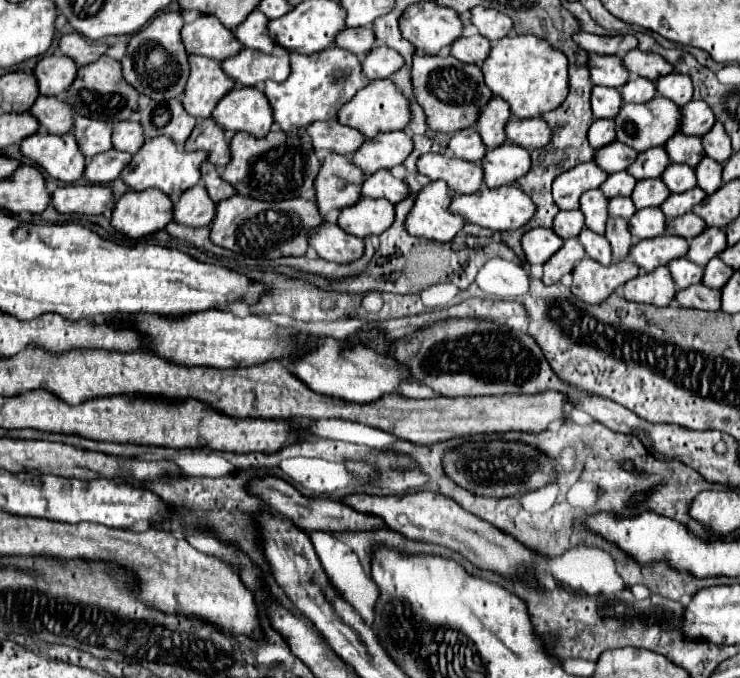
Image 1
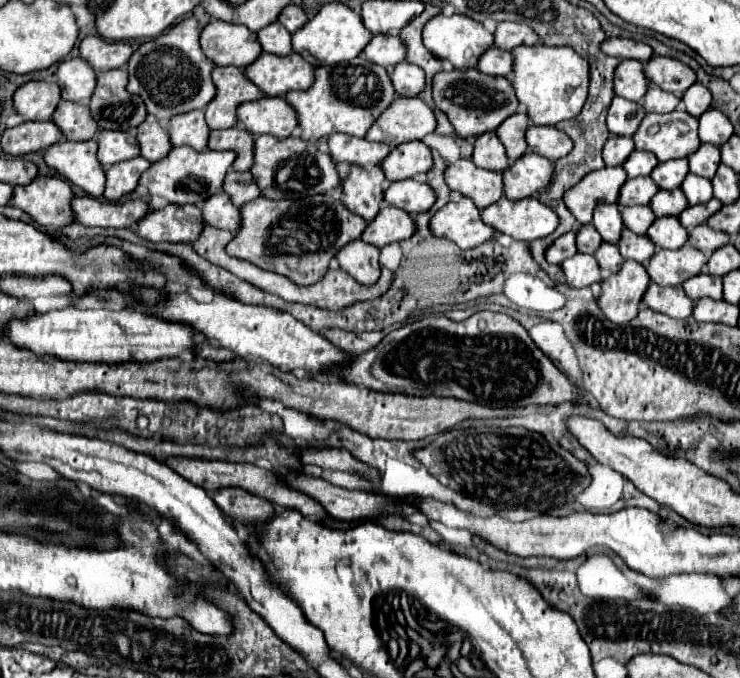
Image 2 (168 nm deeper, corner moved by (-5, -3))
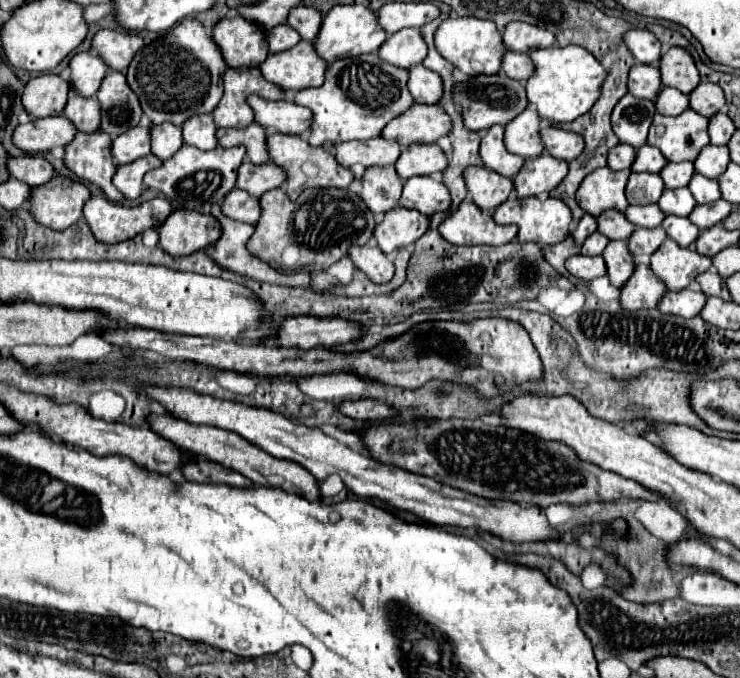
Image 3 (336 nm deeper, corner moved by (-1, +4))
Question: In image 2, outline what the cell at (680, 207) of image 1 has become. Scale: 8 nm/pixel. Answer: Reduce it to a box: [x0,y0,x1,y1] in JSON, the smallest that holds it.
[678,198,720,228]

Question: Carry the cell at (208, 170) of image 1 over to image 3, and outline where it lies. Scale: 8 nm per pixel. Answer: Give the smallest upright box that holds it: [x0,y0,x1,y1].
[236,161,286,197]

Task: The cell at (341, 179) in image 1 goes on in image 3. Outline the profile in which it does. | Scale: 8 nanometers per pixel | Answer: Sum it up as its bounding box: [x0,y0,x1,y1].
[360,167,404,217]

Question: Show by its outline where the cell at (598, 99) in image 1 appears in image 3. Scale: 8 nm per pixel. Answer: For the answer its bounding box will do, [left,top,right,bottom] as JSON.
[612,93,654,149]

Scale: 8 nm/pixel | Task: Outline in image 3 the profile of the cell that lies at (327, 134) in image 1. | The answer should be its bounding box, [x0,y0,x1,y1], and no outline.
[334,137,400,167]

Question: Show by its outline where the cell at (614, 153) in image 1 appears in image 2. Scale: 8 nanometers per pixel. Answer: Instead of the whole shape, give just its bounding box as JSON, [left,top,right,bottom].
[622,150,658,178]

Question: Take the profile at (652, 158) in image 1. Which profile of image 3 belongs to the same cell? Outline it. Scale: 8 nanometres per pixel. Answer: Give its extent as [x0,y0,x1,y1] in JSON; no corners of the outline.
[660,161,694,189]

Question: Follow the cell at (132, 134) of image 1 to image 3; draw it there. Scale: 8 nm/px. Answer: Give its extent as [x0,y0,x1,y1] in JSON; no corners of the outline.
[150,123,182,161]

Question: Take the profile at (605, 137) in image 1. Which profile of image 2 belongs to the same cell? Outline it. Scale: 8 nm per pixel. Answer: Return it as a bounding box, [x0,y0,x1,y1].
[604,136,634,166]

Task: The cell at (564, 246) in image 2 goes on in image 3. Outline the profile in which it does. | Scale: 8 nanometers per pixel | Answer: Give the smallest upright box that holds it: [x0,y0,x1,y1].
[570,213,596,245]

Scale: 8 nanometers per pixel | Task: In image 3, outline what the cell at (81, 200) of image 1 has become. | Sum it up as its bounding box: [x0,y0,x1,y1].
[84,197,170,243]

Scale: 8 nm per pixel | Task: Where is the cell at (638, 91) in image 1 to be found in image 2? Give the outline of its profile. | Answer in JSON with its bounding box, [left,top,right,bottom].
[642,86,680,112]

